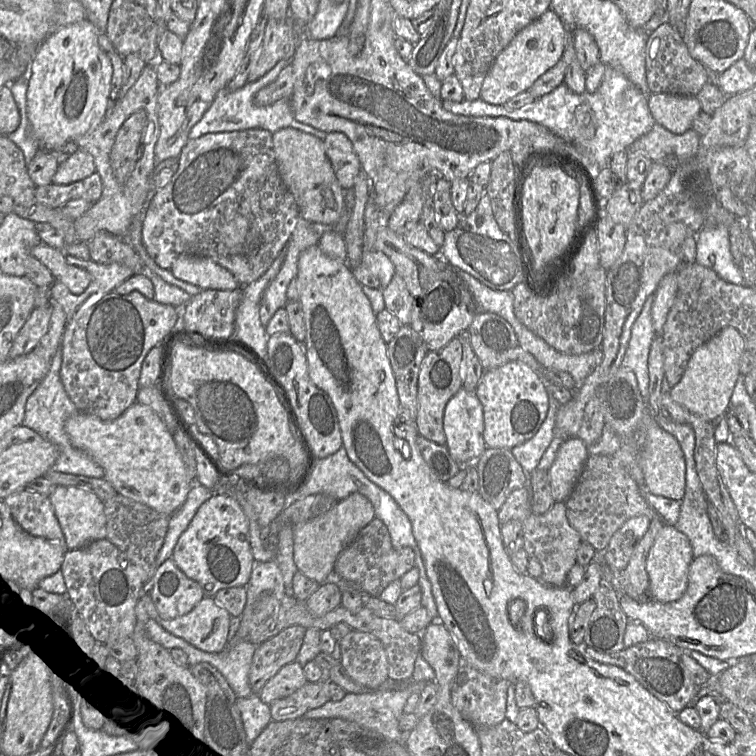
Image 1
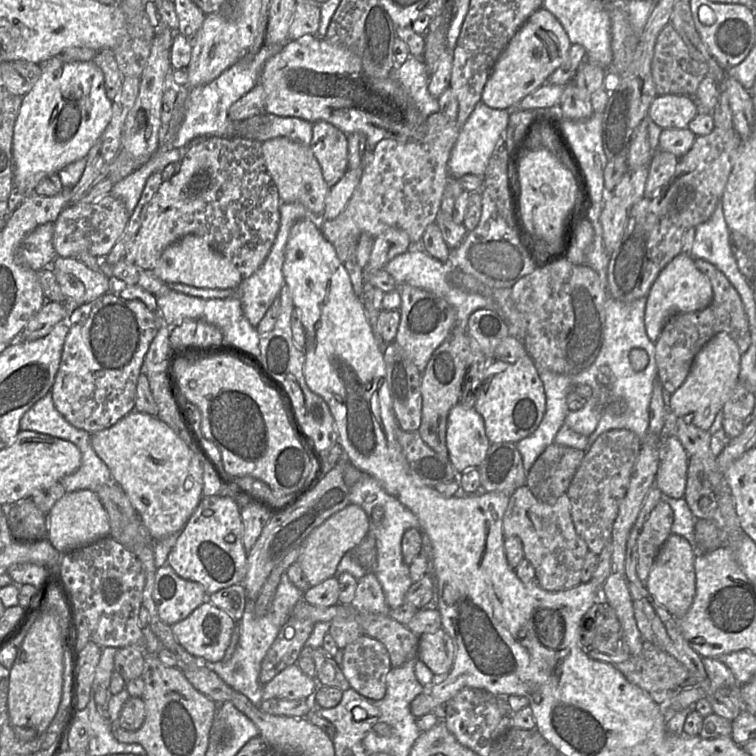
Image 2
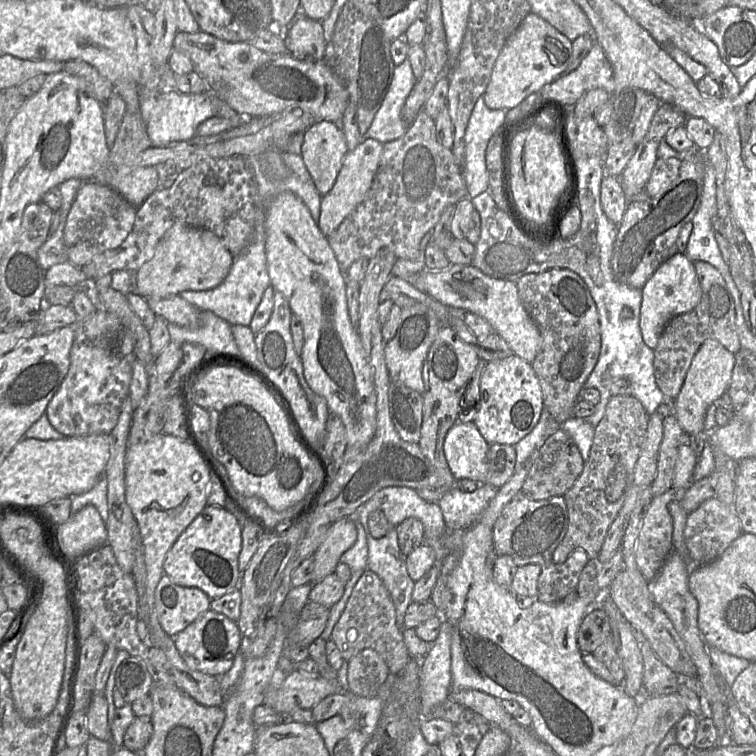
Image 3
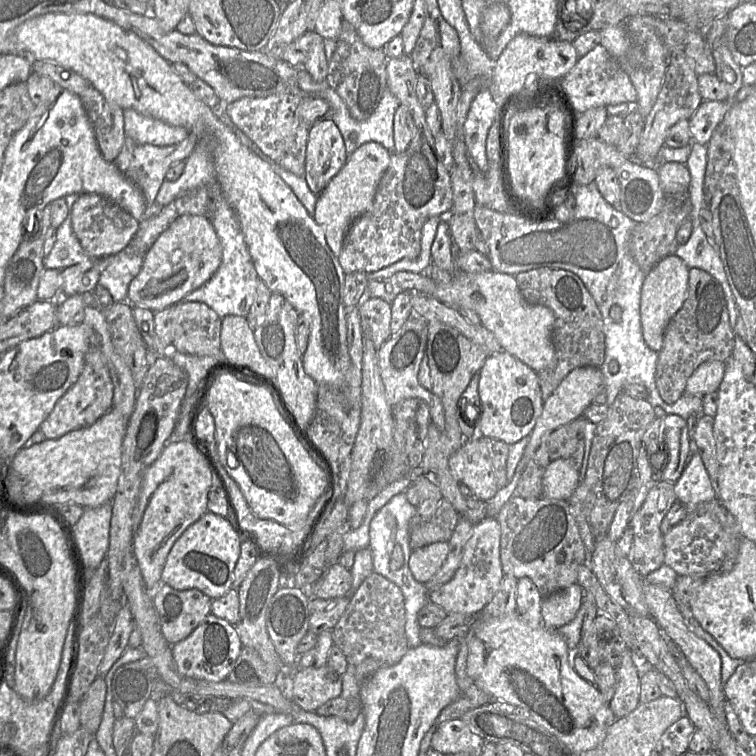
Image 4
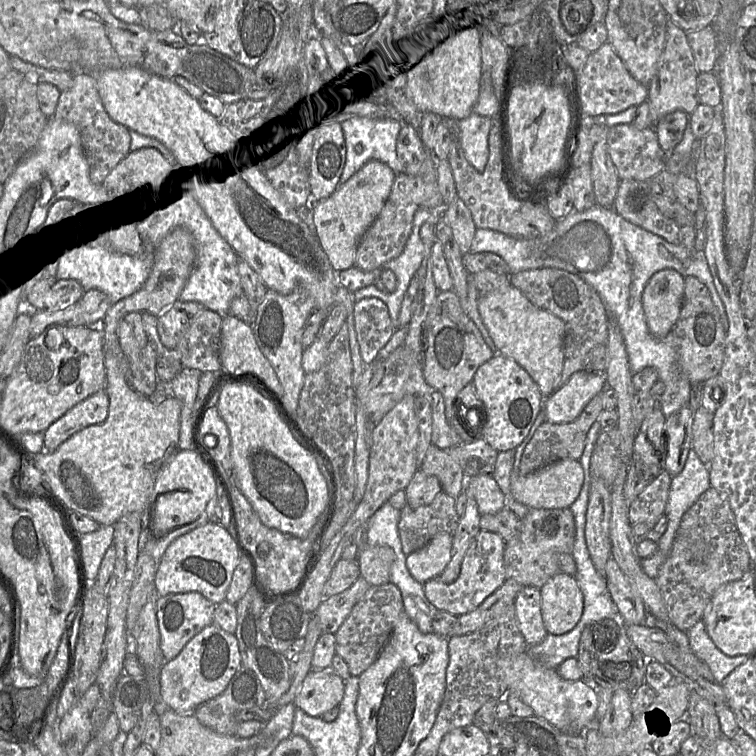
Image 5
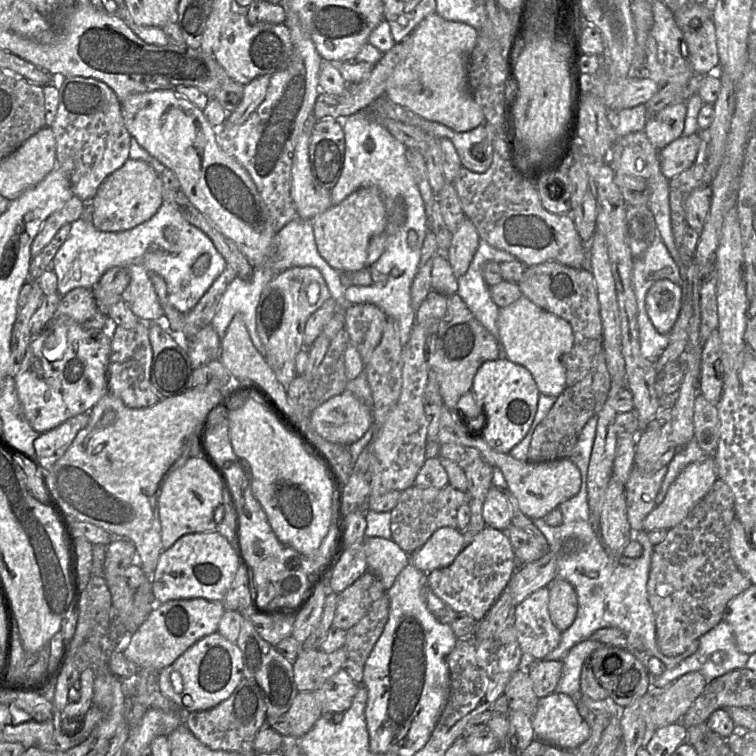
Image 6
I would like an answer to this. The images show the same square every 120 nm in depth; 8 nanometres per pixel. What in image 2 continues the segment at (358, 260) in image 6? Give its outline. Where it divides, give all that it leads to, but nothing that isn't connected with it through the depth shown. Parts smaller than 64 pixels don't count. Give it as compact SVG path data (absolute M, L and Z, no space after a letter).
M366 149L362 155L361 166L357 169L347 169L343 177L332 187L325 199L323 219L335 219L346 207L355 189L360 183L365 166L372 159L374 150Z

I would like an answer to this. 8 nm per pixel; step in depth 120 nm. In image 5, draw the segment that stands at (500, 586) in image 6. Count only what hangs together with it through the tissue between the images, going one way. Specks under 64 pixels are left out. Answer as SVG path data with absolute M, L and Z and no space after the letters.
M480 530L463 557L458 578L449 584L442 582L439 577L428 580L424 583L425 596L438 610L457 617L475 610L507 579L503 560L505 545L500 535Z

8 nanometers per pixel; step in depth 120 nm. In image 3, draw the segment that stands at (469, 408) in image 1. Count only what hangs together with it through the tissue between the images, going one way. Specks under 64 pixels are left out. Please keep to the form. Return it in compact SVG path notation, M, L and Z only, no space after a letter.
M457 421L449 429L444 453L456 482L468 478L487 484L489 447L474 422Z

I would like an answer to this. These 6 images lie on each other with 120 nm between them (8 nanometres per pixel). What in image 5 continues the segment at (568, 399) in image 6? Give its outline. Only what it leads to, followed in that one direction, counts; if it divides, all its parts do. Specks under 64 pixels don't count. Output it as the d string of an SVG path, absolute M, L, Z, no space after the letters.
M599 393L586 404L579 416L572 422L556 424L544 421L524 449L519 474L528 475L534 473L546 465L563 459L579 461L584 450L589 428L603 410L601 393Z

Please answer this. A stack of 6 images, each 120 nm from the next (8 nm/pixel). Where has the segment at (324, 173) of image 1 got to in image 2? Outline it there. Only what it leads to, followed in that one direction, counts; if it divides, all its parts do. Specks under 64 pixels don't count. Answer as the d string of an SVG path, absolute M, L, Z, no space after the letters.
M285 137L262 142L262 154L266 169L277 187L284 203L299 203L316 216L322 216L329 186L325 182L320 165L309 146L295 143Z

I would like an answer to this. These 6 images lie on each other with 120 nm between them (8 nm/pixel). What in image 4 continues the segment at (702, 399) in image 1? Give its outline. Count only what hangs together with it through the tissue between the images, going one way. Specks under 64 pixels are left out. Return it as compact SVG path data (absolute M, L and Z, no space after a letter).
M707 361L698 366L686 383L685 393L703 397L718 391L723 379L725 362Z

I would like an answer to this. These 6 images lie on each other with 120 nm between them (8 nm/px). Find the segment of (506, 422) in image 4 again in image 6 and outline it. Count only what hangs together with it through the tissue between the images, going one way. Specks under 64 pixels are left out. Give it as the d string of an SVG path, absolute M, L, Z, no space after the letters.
M508 359L486 361L478 368L473 379L471 391L482 407L483 425L487 423L483 439L494 451L501 454L509 454L511 449L527 435L538 408L540 392L531 373L523 366Z

